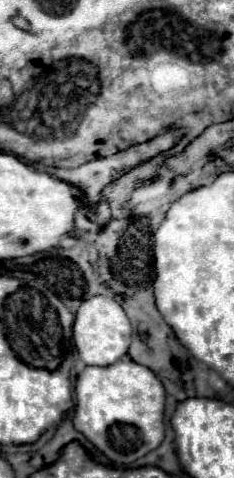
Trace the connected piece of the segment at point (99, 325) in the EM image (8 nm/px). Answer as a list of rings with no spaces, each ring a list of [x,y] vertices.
[[[96,295],[96,297],[82,301],[82,305],[78,307],[76,321],[74,321],[74,345],[78,349],[80,359],[86,365],[116,363],[120,357],[124,357],[128,353],[130,333],[132,333],[132,327],[130,327],[126,313],[112,297]]]

